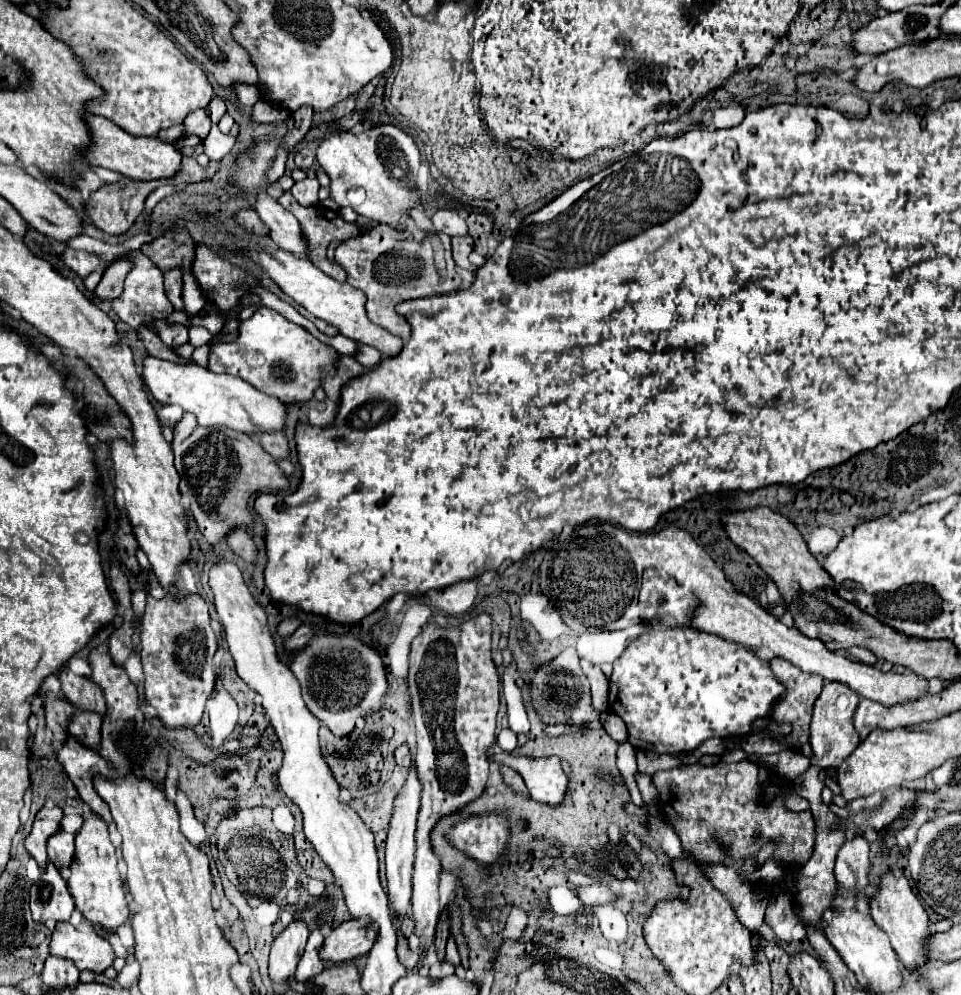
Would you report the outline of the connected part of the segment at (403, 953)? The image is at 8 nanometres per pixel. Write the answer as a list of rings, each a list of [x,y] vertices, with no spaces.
[[[392,915],[392,921],[398,936],[397,957],[407,967],[407,971],[413,973],[415,967],[417,967],[417,963],[419,963],[419,953],[415,953],[415,951],[409,949],[408,940],[400,931],[401,920]]]

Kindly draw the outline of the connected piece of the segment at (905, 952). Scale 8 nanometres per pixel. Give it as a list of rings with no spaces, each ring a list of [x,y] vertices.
[[[891,869],[881,879],[879,893],[871,899],[871,917],[877,923],[877,927],[887,933],[905,969],[911,973],[917,973],[917,967],[923,967],[927,963],[927,957],[923,957],[923,937],[929,937],[933,931],[931,931],[931,921],[925,907],[915,897],[909,881],[903,877],[899,869]]]

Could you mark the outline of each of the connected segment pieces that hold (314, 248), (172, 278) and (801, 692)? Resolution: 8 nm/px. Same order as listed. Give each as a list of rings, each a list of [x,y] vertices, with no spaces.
[[[289,191],[283,193],[277,201],[297,217],[297,221],[303,229],[303,235],[307,239],[307,257],[313,261],[313,265],[319,267],[331,279],[345,281],[347,279],[345,271],[337,263],[327,261],[325,249],[335,237],[339,237],[341,241],[355,237],[357,235],[355,225],[345,223],[341,219],[341,215],[333,209],[323,207],[323,211],[321,211],[319,207],[301,207]]]
[[[171,269],[165,271],[165,293],[169,297],[169,301],[173,303],[175,311],[183,311],[183,279],[181,279],[181,271],[179,269]]]
[[[773,657],[773,659],[769,661],[769,667],[771,667],[771,671],[775,673],[775,677],[779,679],[779,683],[785,687],[785,693],[783,693],[781,699],[773,705],[771,717],[773,717],[773,721],[779,723],[779,725],[791,725],[791,733],[779,735],[779,737],[775,737],[775,741],[787,743],[791,749],[801,749],[803,745],[809,743],[809,729],[813,706],[821,693],[823,678],[817,677],[817,675],[807,675],[807,673],[799,671],[795,665],[787,663],[787,661],[781,659],[781,657]]]

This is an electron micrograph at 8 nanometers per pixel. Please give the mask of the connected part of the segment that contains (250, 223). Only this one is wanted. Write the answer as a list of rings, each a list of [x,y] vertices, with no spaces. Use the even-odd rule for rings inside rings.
[[[239,211],[235,215],[235,219],[253,233],[267,233],[267,227],[261,223],[261,219],[259,219],[259,215],[255,211]]]

